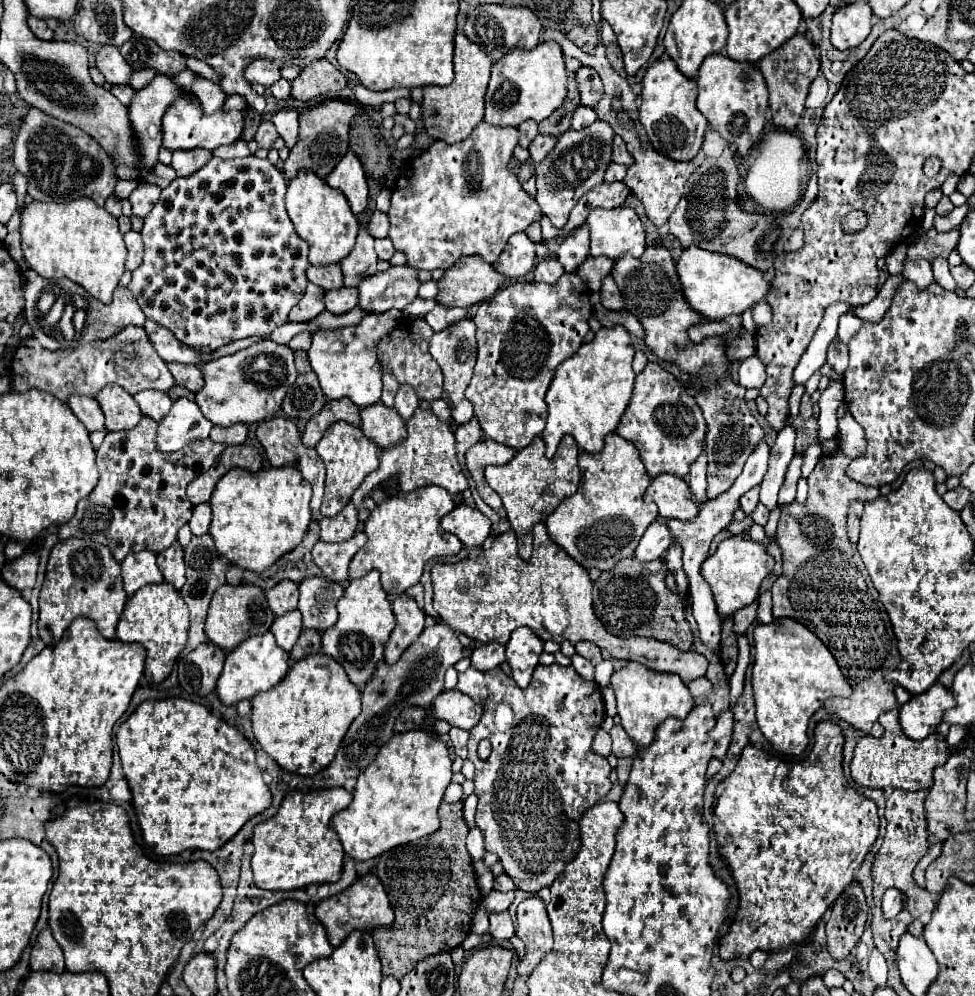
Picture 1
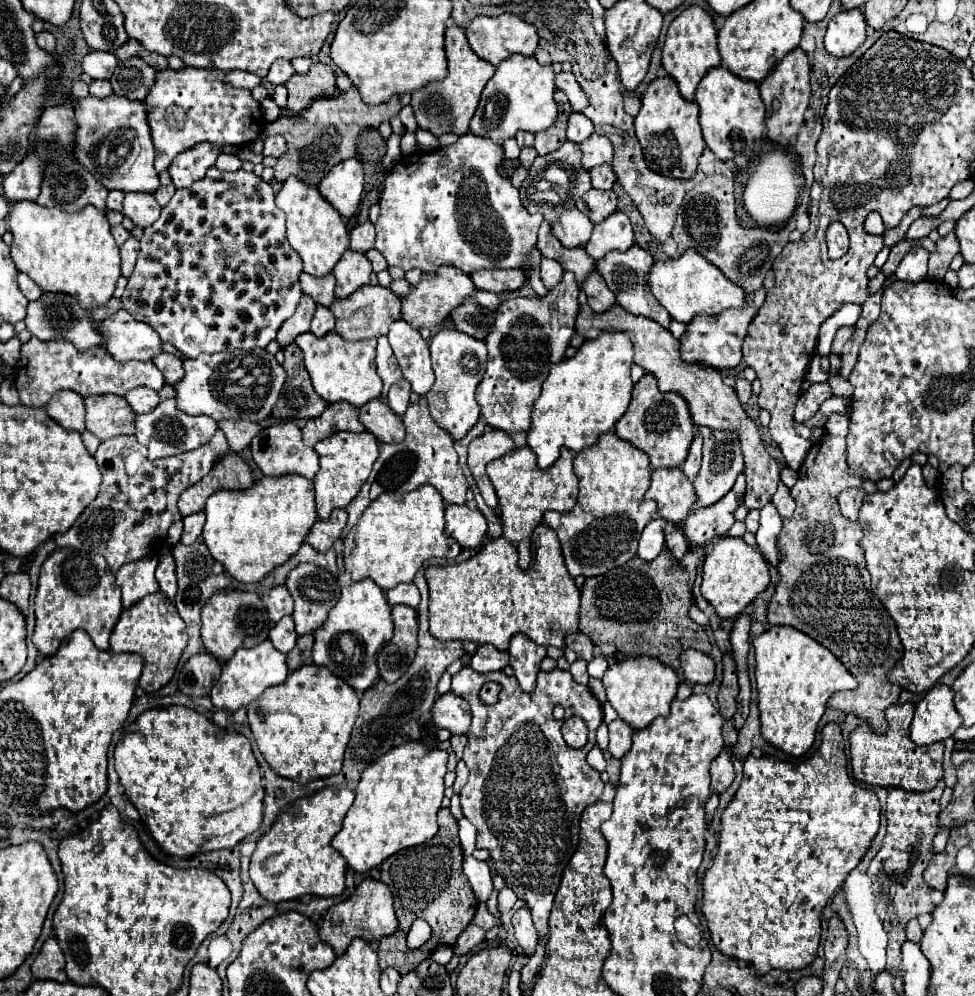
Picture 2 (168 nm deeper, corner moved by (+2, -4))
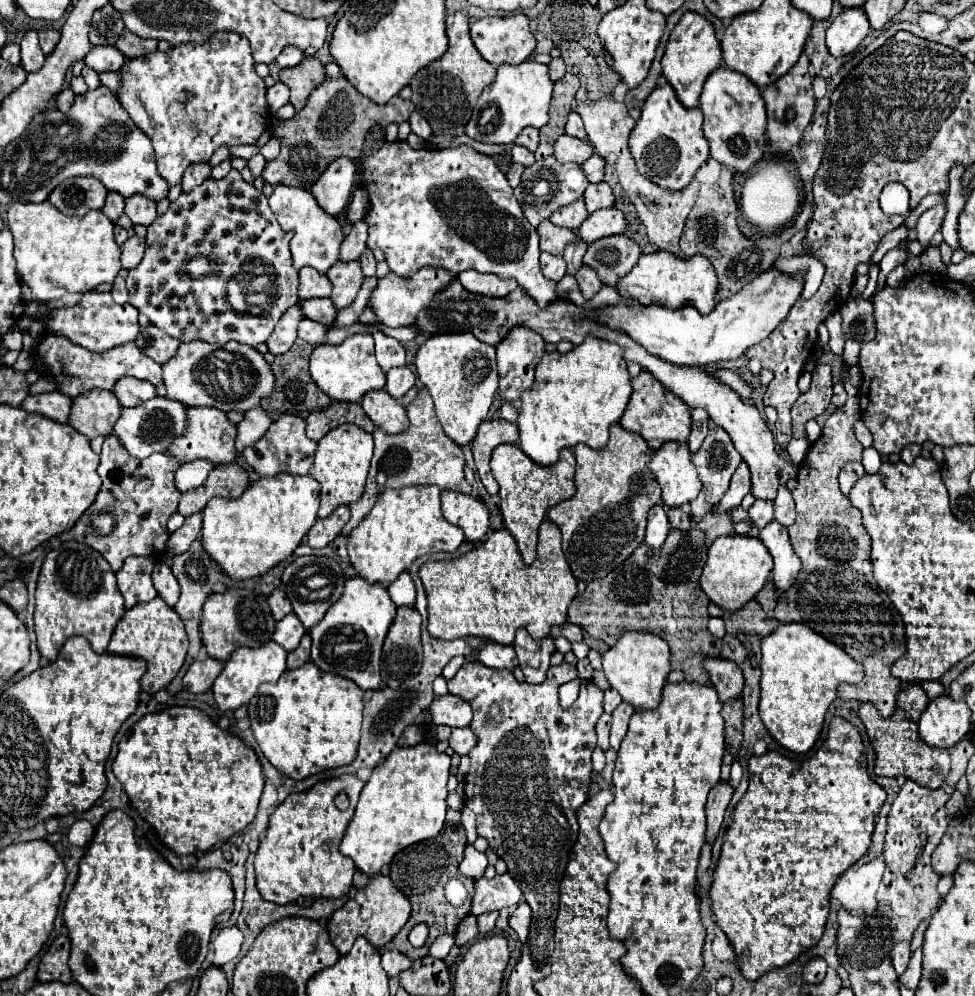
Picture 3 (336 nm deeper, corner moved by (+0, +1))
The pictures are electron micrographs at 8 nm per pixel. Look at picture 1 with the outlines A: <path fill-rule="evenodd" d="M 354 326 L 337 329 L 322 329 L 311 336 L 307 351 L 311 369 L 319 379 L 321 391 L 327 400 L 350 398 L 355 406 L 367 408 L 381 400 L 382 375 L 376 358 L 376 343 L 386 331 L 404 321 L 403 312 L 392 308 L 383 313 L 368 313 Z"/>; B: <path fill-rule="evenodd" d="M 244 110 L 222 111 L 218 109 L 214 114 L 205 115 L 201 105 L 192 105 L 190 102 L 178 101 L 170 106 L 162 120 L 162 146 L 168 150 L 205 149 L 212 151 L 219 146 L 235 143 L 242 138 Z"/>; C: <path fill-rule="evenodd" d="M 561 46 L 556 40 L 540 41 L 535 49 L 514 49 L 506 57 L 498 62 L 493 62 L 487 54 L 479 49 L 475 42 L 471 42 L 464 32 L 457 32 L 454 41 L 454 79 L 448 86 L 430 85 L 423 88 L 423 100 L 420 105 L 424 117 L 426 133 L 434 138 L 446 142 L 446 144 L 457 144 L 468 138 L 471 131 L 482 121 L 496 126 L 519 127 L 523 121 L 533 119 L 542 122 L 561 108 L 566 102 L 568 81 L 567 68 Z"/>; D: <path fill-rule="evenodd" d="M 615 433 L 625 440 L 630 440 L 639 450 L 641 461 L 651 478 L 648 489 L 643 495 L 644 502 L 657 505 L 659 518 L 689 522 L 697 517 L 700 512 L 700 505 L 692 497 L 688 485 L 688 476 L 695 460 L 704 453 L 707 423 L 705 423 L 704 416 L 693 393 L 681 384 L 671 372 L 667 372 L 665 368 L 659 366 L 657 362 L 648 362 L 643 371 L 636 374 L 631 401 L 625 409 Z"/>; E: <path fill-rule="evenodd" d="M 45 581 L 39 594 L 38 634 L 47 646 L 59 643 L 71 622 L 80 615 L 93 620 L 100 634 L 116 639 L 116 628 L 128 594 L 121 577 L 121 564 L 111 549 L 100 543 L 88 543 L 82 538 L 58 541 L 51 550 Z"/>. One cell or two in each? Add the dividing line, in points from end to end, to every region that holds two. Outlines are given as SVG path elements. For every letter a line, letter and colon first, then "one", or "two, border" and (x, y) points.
A: one
B: one
C: two, border (494, 62), (490, 69), (484, 95), (484, 120)
D: two, border (651, 479), (667, 472), (673, 473), (687, 481)
E: one

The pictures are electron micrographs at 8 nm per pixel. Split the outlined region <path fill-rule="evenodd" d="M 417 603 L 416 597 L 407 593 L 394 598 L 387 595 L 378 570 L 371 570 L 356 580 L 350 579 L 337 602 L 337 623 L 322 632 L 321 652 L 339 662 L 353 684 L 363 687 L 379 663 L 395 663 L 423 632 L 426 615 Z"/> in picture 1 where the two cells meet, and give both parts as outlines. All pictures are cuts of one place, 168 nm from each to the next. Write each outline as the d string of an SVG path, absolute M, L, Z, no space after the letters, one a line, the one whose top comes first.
M371 570L362 578L350 579L337 602L337 610L337 623L322 632L321 652L339 662L351 682L361 688L371 679L377 665L384 661L385 644L396 625L391 597L381 586L380 572Z
M403 593L391 598L396 625L385 644L384 661L395 663L404 650L423 632L425 613L416 602L416 597Z

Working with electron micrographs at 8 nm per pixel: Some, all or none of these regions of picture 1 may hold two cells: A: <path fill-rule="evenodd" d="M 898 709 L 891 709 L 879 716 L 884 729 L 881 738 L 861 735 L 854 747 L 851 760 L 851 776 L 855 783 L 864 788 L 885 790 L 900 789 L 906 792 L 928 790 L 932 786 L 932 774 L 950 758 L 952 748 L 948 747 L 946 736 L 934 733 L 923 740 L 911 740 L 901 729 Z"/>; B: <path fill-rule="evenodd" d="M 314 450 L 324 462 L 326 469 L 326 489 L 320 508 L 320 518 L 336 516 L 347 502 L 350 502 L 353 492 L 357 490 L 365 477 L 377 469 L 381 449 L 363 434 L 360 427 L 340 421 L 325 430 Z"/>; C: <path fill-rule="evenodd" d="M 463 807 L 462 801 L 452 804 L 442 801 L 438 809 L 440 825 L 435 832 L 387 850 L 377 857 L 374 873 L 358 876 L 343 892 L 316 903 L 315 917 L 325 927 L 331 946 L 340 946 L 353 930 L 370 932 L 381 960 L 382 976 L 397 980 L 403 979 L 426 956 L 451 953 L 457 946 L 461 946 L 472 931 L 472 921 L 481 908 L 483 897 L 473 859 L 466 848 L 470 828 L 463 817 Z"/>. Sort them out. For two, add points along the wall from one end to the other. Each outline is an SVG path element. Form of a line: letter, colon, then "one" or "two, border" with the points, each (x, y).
A: one
B: one
C: two, border (375, 872), (384, 888), (394, 919), (389, 924), (376, 926), (371, 932)

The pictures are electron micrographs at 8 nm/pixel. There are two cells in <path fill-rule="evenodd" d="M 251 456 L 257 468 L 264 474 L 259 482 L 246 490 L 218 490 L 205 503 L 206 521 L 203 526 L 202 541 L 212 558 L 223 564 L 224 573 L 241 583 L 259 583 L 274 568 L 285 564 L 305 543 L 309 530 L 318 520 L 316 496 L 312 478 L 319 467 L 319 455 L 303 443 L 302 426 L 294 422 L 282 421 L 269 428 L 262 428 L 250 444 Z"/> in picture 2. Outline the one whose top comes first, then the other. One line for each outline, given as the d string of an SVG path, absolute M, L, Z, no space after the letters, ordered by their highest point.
M282 421L269 426L269 428L262 428L261 432L253 438L250 447L253 462L264 474L264 477L292 474L312 479L320 468L319 455L314 448L303 443L302 426L294 422Z
M299 475L264 477L246 490L218 490L205 503L206 521L203 526L202 541L212 558L223 564L224 573L241 583L259 583L274 568L285 564L305 543L309 530L318 520L316 496L312 479Z

